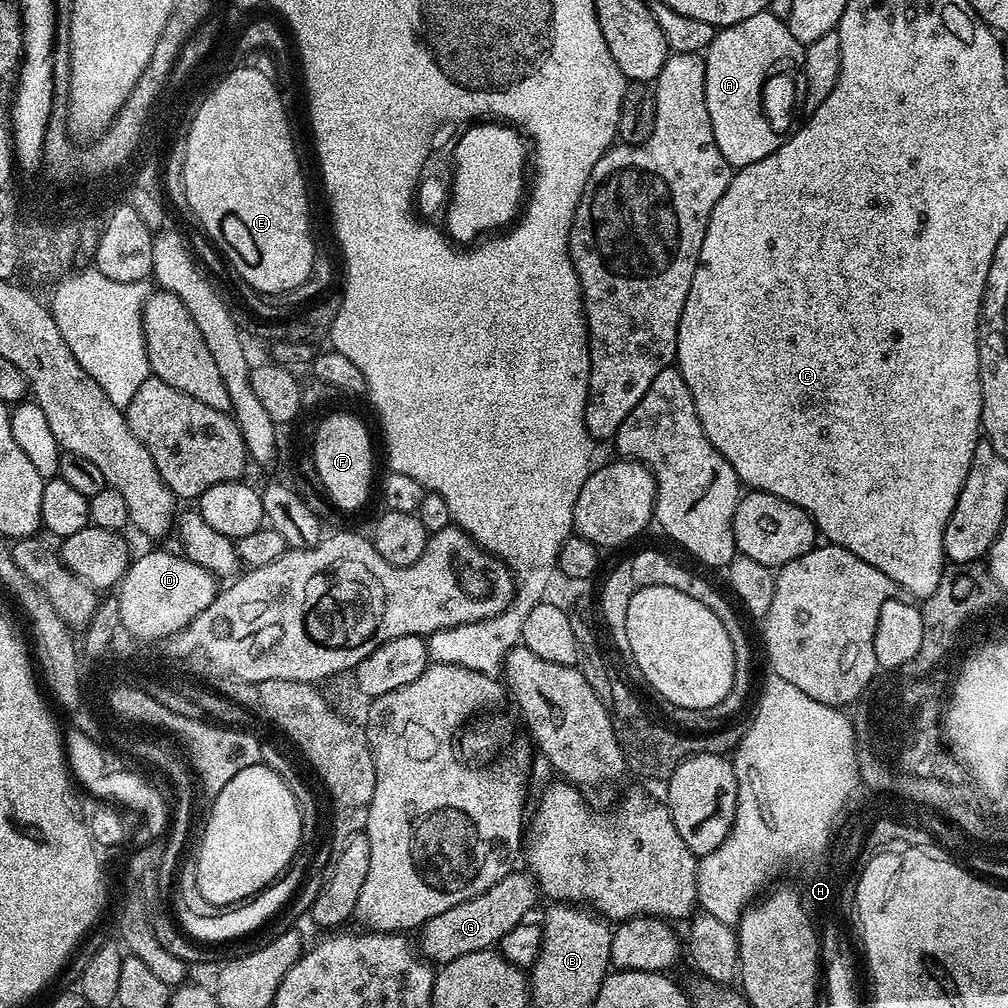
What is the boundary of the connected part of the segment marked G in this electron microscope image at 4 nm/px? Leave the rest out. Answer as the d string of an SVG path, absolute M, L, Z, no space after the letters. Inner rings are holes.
M513 870L509 872L506 878L502 878L502 882L490 886L488 892L478 894L478 898L470 898L466 902L458 902L458 906L453 906L452 909L438 914L438 918L427 920L418 932L418 935L420 935L418 951L421 956L440 966L454 962L454 958L462 958L462 954L487 952L493 946L499 945L500 939L506 934L510 934L510 930L514 930L514 926L525 923L527 916L524 915L535 906L536 896L538 897L538 885L531 875L524 870L521 870L521 872Z

